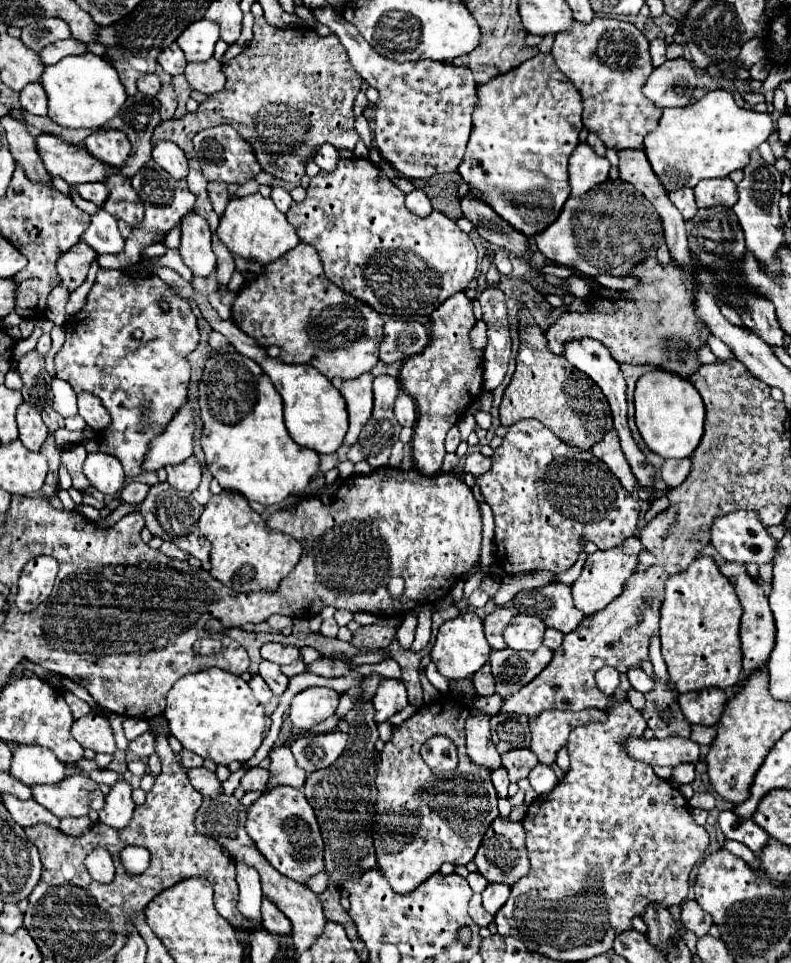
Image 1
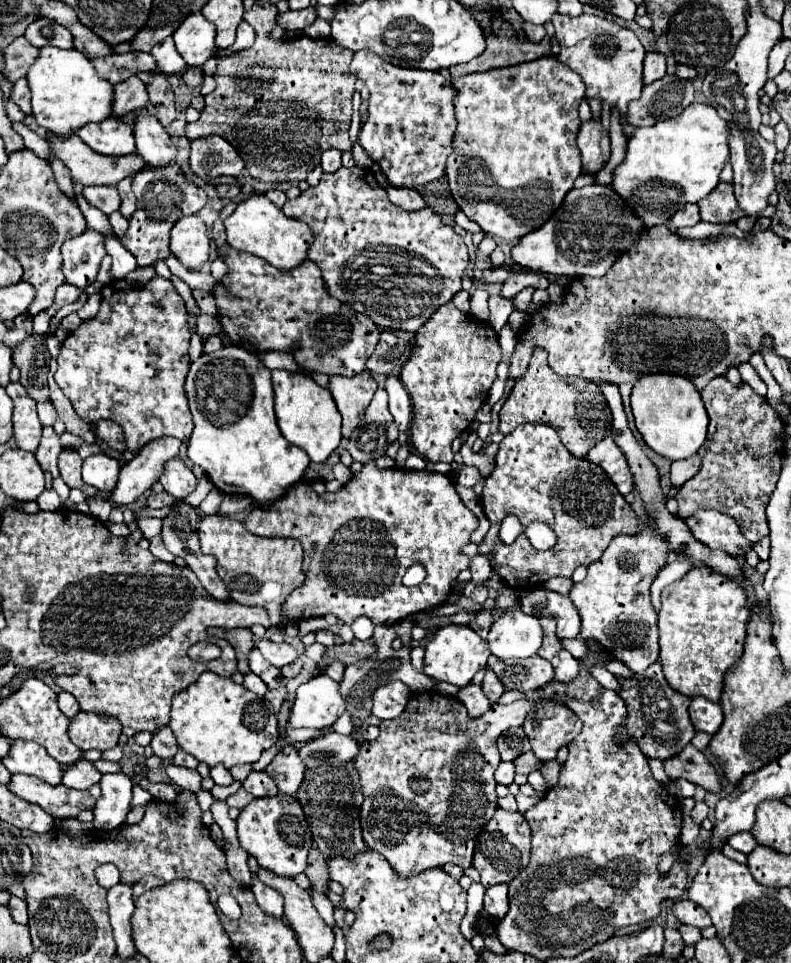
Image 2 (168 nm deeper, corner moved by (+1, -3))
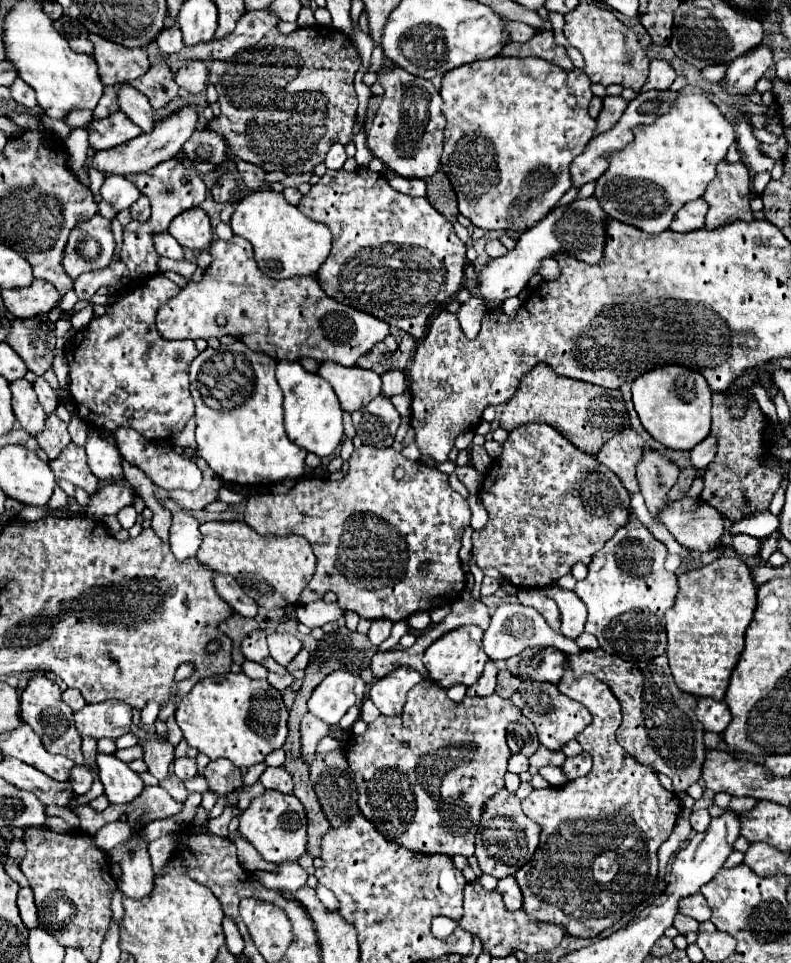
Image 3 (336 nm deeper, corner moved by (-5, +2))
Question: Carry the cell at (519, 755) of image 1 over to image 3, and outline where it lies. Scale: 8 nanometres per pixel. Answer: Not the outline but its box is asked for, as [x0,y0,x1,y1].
[530,745,566,769]

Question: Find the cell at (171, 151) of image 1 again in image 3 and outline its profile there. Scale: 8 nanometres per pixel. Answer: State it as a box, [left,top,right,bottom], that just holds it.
[118,85,154,131]

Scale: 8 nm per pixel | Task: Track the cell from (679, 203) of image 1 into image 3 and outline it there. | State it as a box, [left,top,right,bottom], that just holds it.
[670,199,708,233]

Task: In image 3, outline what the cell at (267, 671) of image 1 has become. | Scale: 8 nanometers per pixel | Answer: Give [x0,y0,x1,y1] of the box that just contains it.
[242,629,286,675]

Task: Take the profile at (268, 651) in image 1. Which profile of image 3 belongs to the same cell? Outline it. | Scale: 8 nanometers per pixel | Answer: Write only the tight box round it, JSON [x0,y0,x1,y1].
[268,633,302,667]

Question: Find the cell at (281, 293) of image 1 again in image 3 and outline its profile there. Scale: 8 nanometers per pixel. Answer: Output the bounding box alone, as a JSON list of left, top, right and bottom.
[156,235,388,367]

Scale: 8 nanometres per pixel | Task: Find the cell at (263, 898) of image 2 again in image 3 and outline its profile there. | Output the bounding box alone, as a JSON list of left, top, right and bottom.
[256,861,308,893]

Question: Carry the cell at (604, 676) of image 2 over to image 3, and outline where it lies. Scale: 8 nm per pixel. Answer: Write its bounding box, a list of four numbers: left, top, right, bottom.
[482,601,580,659]

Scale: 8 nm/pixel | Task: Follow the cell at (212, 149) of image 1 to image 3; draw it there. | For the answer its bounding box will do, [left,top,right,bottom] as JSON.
[182,129,226,165]

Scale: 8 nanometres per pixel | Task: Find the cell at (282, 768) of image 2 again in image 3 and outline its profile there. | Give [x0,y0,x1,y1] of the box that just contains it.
[300,713,330,763]

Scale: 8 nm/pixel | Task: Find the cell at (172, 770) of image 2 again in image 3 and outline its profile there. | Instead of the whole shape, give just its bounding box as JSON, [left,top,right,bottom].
[174,757,198,781]

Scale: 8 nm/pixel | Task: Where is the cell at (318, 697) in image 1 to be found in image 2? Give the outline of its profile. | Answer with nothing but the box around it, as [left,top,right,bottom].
[288,676,344,728]

